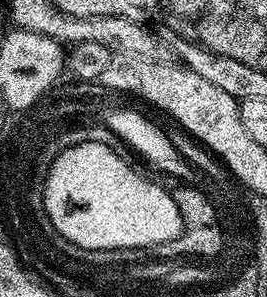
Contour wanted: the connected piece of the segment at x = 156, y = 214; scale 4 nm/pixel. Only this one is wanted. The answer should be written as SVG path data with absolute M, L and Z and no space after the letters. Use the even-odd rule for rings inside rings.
M83 142L61 149L46 176L45 208L51 225L75 247L87 251L117 254L120 248L152 250L159 243L169 243L181 234L179 206L169 188L140 176L121 152L99 142Z

